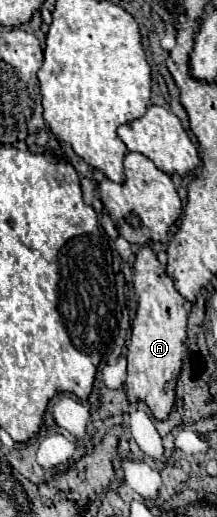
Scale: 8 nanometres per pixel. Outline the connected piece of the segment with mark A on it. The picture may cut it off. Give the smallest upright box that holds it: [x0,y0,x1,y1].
[124,247,186,421]

